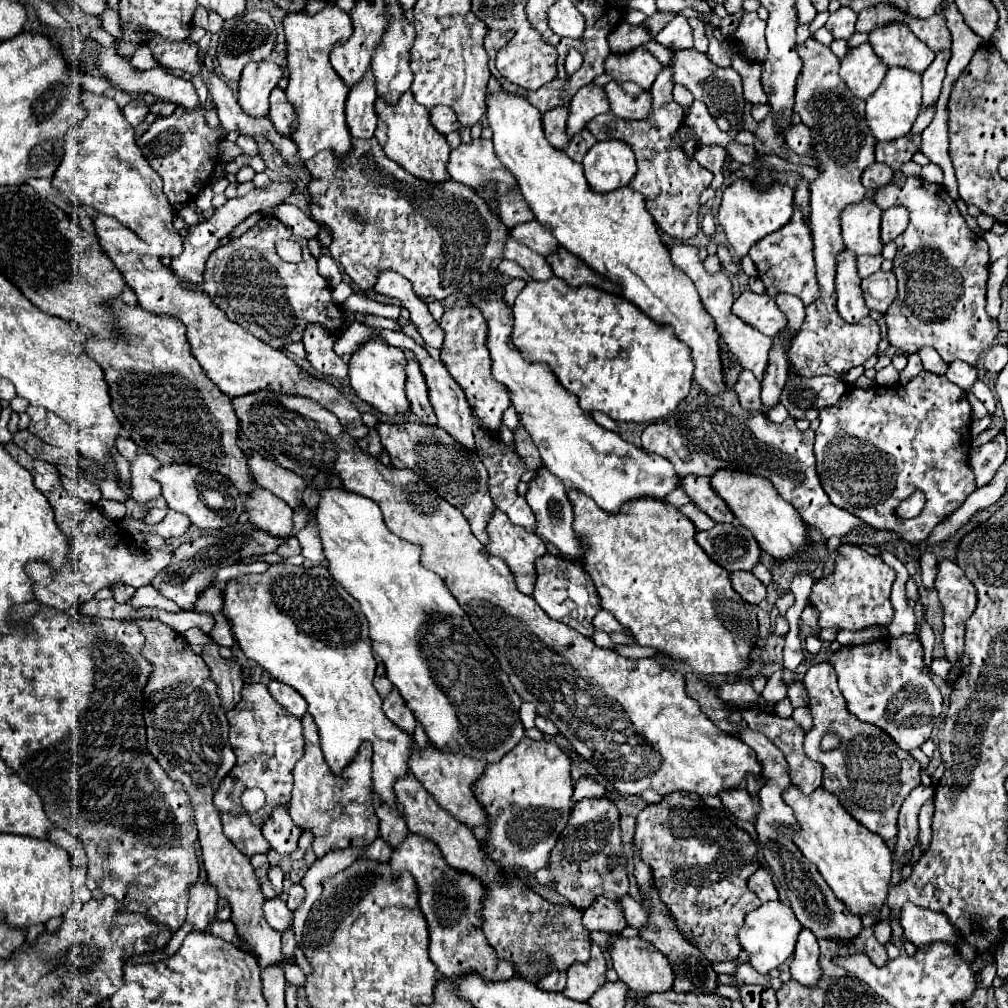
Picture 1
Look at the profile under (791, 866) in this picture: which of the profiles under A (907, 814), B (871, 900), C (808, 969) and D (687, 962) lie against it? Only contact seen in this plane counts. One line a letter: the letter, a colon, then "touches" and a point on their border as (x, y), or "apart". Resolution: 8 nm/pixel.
A: apart
B: touches (810, 861)
C: touches (811, 931)
D: apart

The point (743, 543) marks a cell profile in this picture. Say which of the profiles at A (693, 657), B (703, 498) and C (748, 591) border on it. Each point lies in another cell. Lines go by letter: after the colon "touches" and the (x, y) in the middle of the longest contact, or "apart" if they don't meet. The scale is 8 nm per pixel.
A: touches (708, 555)
B: touches (724, 522)
C: touches (741, 569)

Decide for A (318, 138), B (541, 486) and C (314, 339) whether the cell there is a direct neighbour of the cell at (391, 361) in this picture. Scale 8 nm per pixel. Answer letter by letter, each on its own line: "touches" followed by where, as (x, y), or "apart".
A: apart
B: apart
C: touches (348, 372)

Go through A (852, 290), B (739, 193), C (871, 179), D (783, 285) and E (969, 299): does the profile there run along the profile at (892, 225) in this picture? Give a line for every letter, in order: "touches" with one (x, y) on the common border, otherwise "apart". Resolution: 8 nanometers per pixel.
A: apart
B: apart
C: apart
D: apart
E: touches (909, 217)

